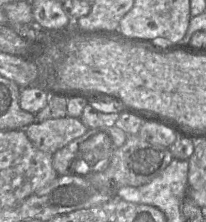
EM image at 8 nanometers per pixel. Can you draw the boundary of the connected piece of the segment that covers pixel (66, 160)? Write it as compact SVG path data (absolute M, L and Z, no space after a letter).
M88 129L83 136L72 140L66 146L57 150L53 154L53 167L59 176L71 174L78 174L82 176L85 173L89 174L90 172L99 171L99 161L94 167L86 162L84 162L83 165L78 162L76 163L79 157L80 144L86 140L90 140L90 138L96 136L99 132L101 132L101 129Z

